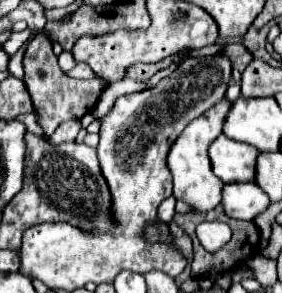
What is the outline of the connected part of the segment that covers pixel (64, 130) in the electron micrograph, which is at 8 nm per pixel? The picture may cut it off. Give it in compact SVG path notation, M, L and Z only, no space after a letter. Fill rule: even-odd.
M66 121L66 123L60 123L58 125L58 129L48 137L48 141L52 145L74 141L76 135L78 135L78 131L80 131L80 121Z

